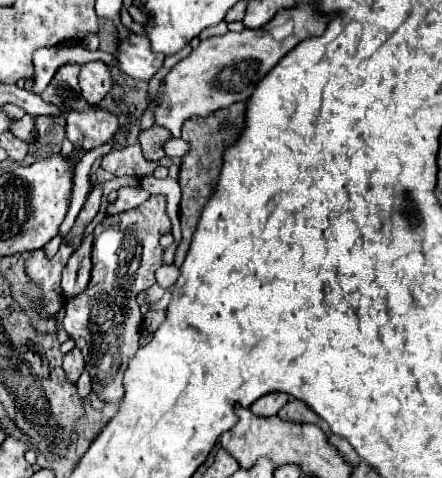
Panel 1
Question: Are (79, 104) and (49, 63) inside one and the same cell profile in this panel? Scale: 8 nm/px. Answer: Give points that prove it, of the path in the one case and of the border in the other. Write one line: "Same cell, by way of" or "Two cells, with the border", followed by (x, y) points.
Two cells, with the border (41, 95), (56, 75), (56, 70), (60, 69), (60, 66), (71, 63), (81, 65)

